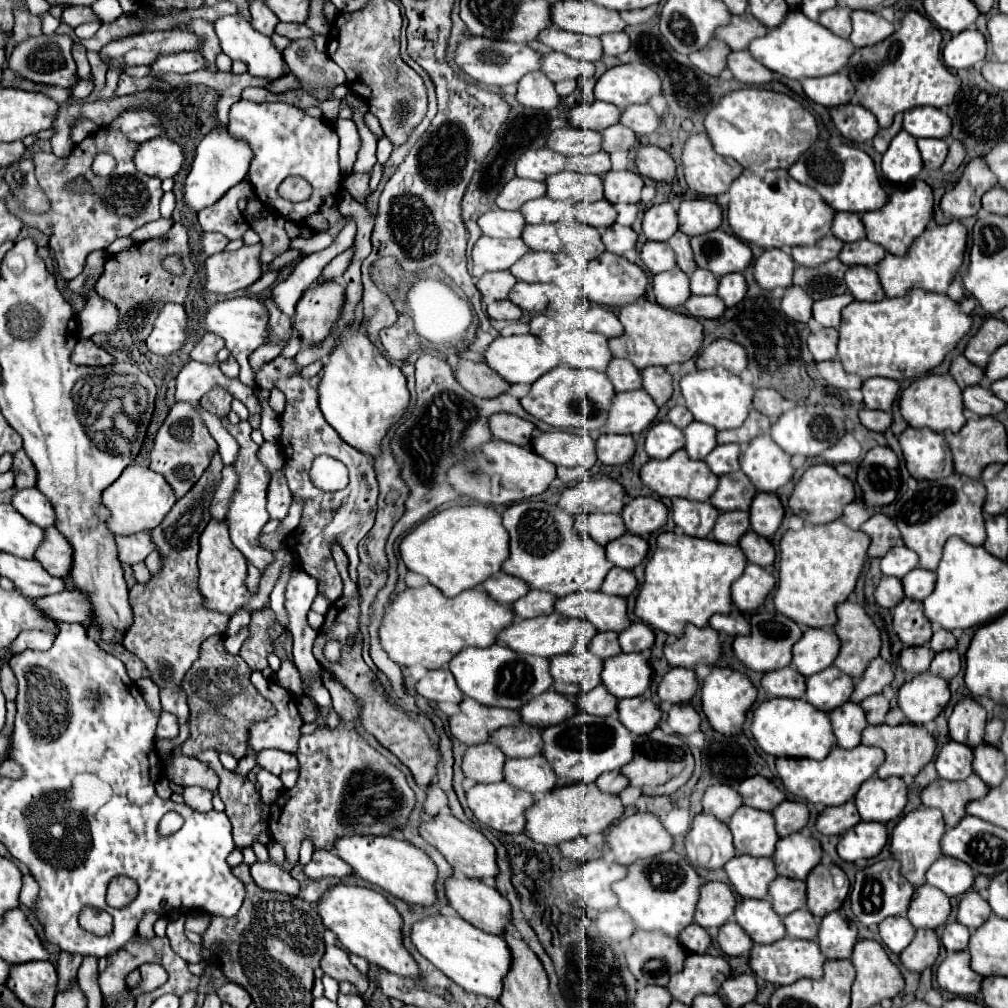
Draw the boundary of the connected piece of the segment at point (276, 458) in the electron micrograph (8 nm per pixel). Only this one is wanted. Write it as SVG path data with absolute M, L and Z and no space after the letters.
M267 441L261 445L259 457L261 457L261 461L267 465L269 473L275 473L275 471L285 463L279 445L275 445L275 443L267 443Z

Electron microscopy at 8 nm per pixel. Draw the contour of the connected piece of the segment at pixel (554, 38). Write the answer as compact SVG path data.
M557 25L545 29L539 33L539 41L549 45L553 51L561 51L573 59L585 59L585 61L597 61L603 55L601 39L589 37L589 35L577 35L559 29Z

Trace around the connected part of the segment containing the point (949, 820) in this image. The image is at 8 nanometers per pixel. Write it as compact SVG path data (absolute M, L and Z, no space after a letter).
M971 775L965 781L933 781L929 787L923 789L921 801L925 807L935 807L943 813L947 827L955 827L965 815L965 805L969 801L985 797L989 787L977 777Z

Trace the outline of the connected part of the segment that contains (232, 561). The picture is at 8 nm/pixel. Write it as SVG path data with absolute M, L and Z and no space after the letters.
M209 521L209 525L205 527L205 531L201 533L201 553L199 553L199 589L203 593L205 605L207 609L215 609L219 613L227 613L233 615L239 607L247 607L249 611L256 611L269 603L269 596L274 585L279 578L282 569L285 566L292 566L292 556L285 549L279 549L274 552L275 561L267 567L262 573L259 591L256 594L249 593L245 587L245 579L247 579L247 559L243 557L243 553L231 543L229 539L229 531L227 531L227 523L225 521Z

